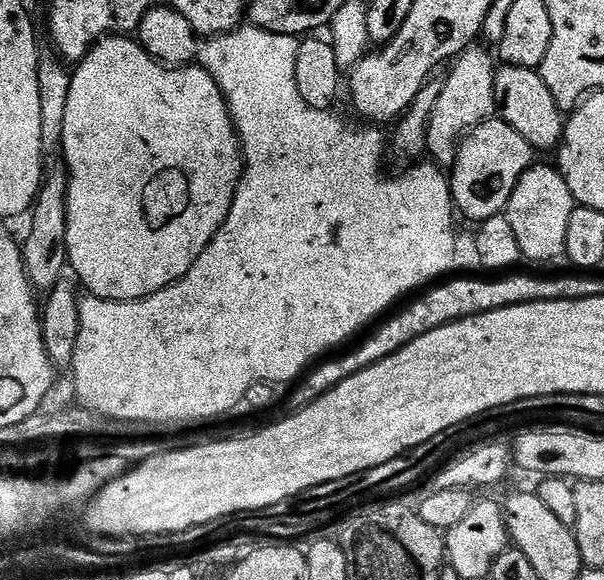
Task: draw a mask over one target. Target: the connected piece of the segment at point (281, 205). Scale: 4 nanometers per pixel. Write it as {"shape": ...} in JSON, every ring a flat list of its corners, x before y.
{"shape":[[239,26,233,32,212,36,199,43,197,63,205,72,212,74,220,86,226,104,230,107,230,117,234,119,238,140,242,143,242,181,234,195,232,210,228,210,228,218,224,218,224,226,220,226,204,254,196,258,192,270,188,270,184,278,172,282,164,290,156,290,156,294,142,300,102,300,99,296,91,295,79,299,79,338,76,340,72,373,74,392,82,399,78,399,81,407,90,409,99,417,127,420,130,424,194,424,197,420,214,420,233,408,237,409,244,394,248,394,248,386,281,386,289,380,297,381,315,361,329,353,326,352,329,348,344,343,349,336,357,337,357,332,369,320,377,321,383,313,399,303,397,300,401,296,409,297,449,273,446,271,453,266,454,255,458,252,458,236,454,233,456,209,447,173,433,162,418,162,407,167,410,169,403,176,385,176,382,163,388,159,388,136,378,129,381,127,370,122,345,124,340,117,333,116,333,111,316,110,308,106,304,98,300,98,300,90,296,86,298,45,299,41,295,37,272,34,253,26]]}

